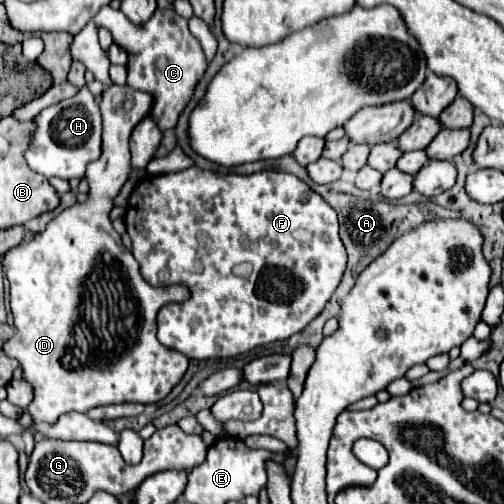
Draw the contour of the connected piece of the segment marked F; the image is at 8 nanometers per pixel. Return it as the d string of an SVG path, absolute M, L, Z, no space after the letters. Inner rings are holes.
M188 167L178 173L148 177L156 179L136 183L124 223L132 239L132 255L140 263L146 283L154 287L184 283L190 289L190 299L184 305L172 303L158 311L158 341L168 349L188 359L234 357L254 347L288 339L324 309L340 285L346 251L338 237L336 211L296 175L284 171L218 175L208 169ZM244 261L254 265L252 273L248 277L234 275L234 267Z

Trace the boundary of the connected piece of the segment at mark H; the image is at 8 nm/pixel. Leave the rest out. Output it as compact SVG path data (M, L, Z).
M82 87L74 97L46 107L34 117L36 131L32 145L26 151L26 161L32 171L44 177L72 179L84 177L86 165L96 161L102 153L102 113L94 95Z

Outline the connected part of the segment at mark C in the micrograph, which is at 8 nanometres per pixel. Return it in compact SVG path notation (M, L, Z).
M106 5L98 11L98 15L94 17L94 23L98 27L110 29L114 43L126 49L126 53L130 55L128 57L130 61L128 63L128 85L132 89L146 91L154 97L150 117L156 121L156 125L162 131L174 129L180 113L192 99L194 89L208 67L206 57L200 49L200 43L188 31L188 21L182 19L176 11L156 9L150 21L146 21L144 25L134 25L124 17L122 11L110 9Z

